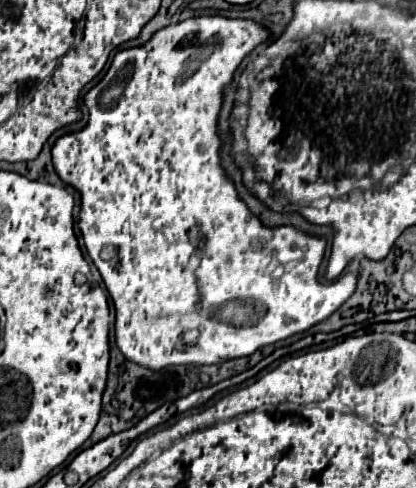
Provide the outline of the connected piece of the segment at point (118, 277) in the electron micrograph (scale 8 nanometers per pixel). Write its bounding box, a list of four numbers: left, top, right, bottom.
[53,16,357,370]

